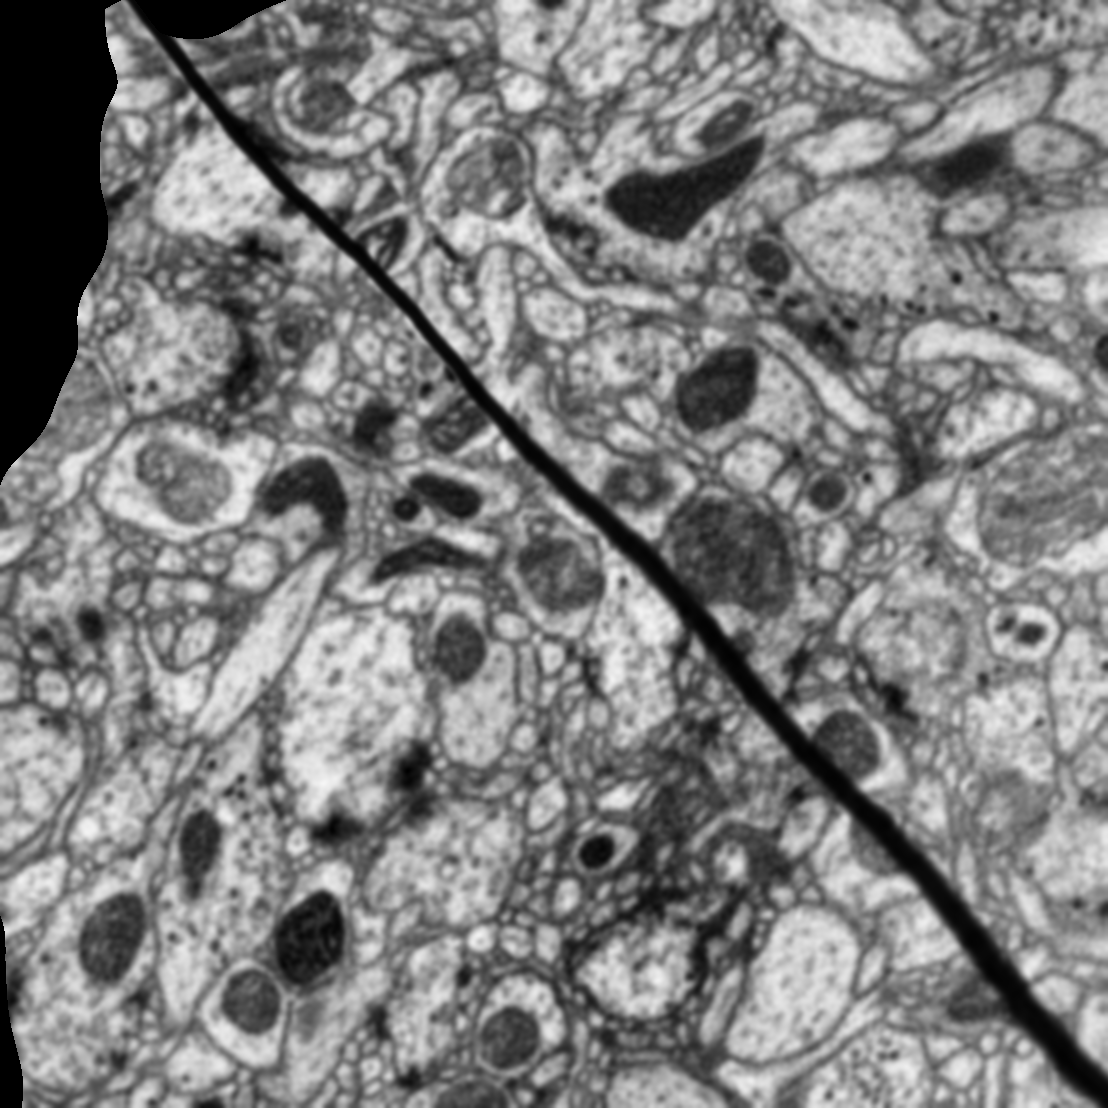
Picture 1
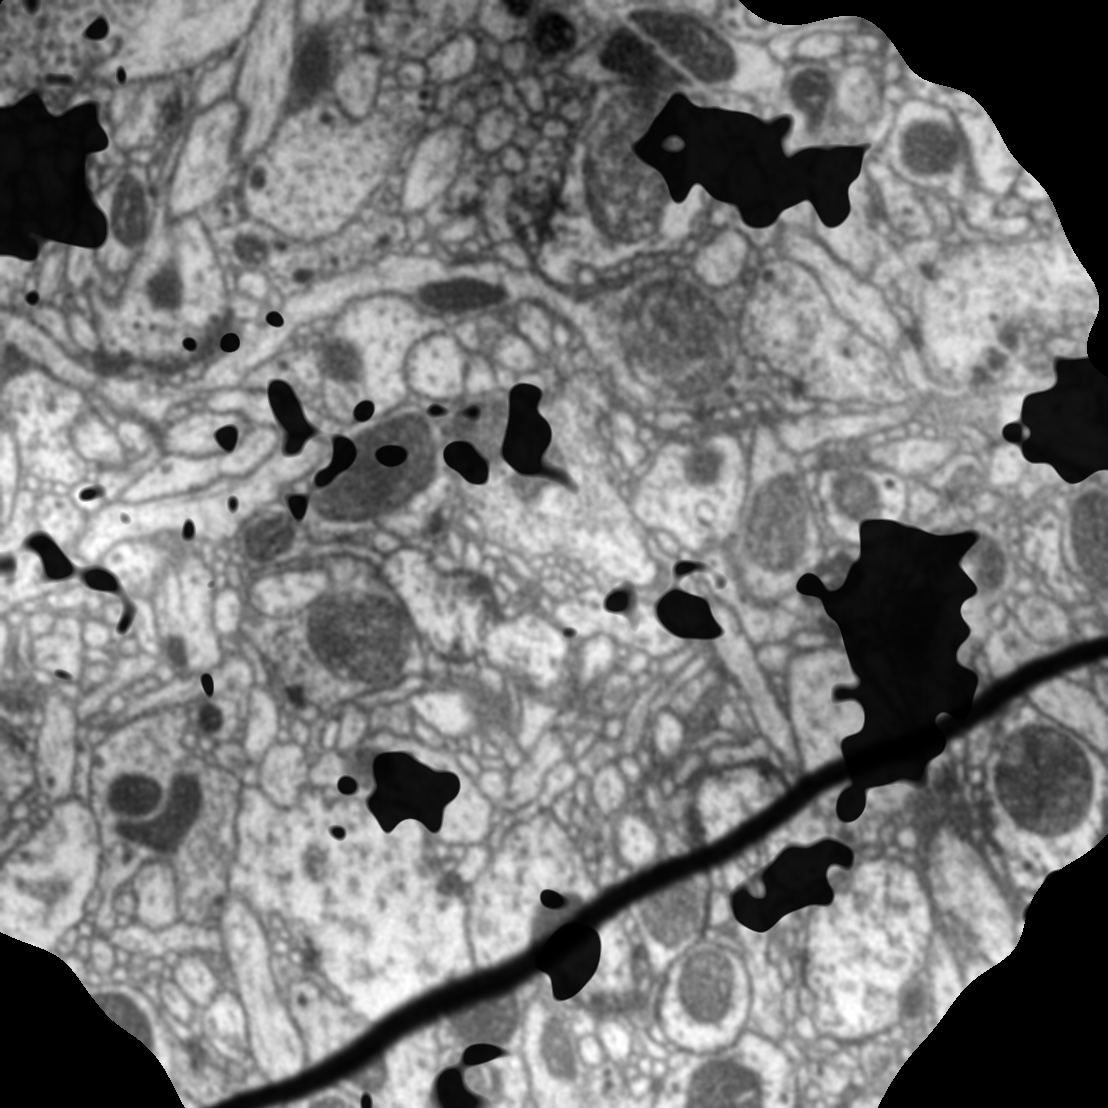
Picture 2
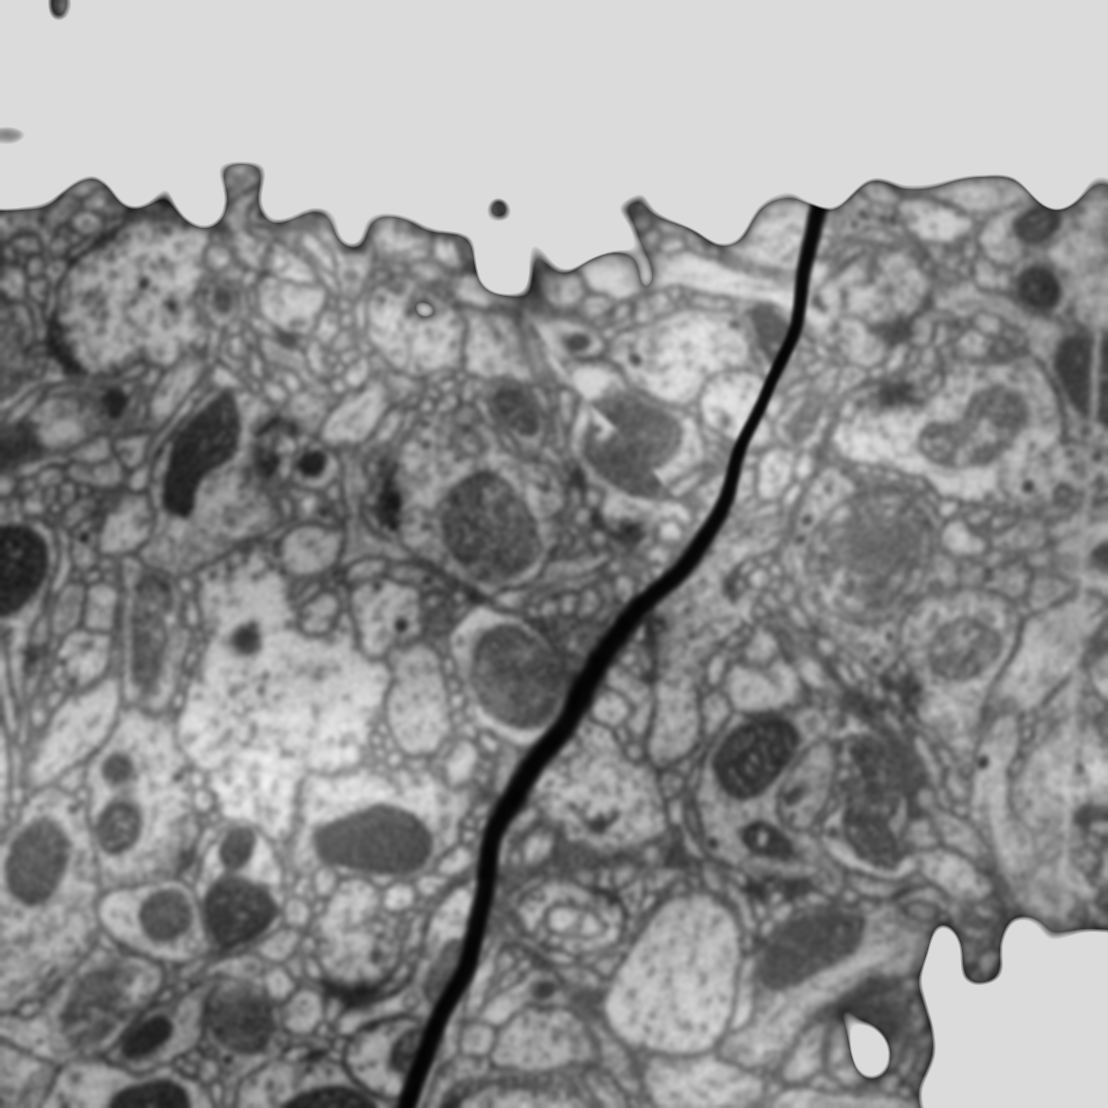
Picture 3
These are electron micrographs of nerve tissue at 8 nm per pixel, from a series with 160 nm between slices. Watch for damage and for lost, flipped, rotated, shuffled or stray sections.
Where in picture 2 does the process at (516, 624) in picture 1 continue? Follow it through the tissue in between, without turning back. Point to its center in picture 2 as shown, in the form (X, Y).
(354, 722)

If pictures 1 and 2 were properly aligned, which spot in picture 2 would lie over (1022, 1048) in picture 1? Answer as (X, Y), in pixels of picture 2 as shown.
(1019, 581)

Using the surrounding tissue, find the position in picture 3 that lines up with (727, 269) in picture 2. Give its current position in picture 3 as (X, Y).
(958, 557)

